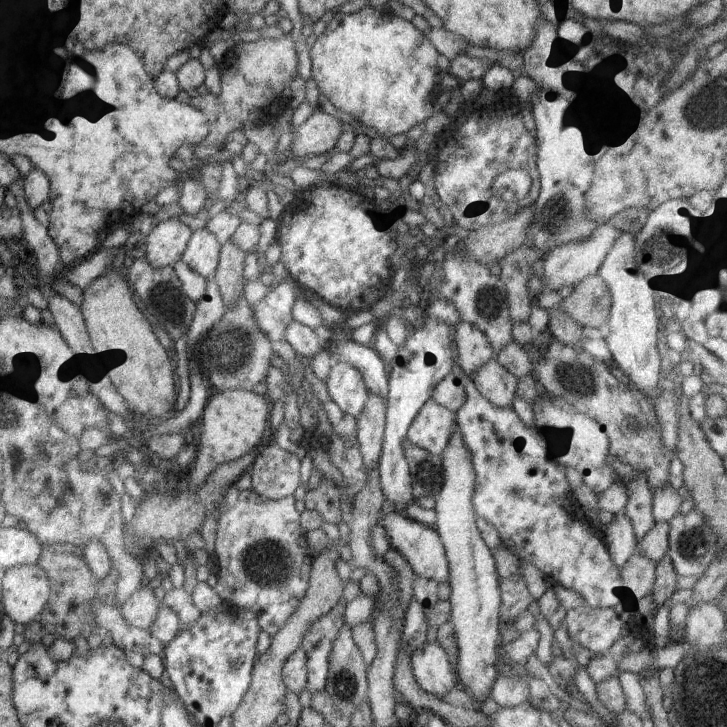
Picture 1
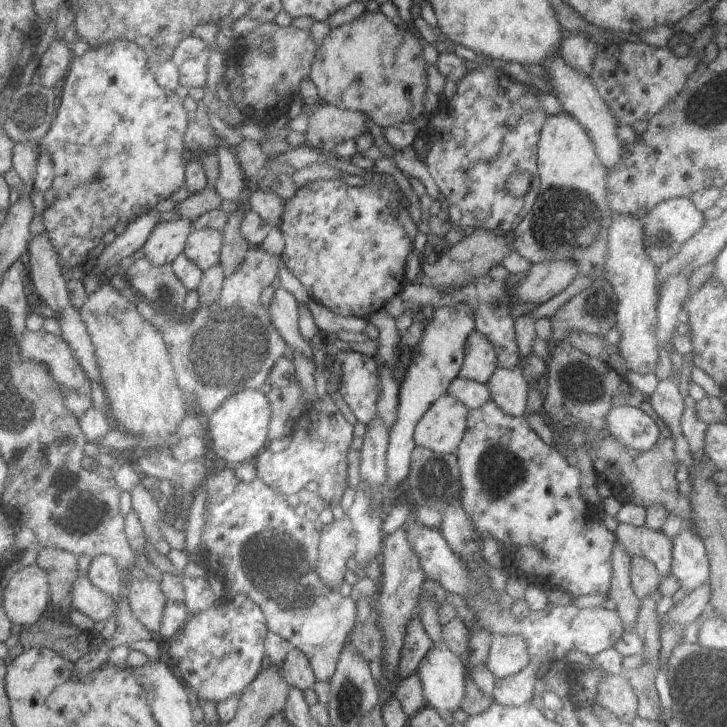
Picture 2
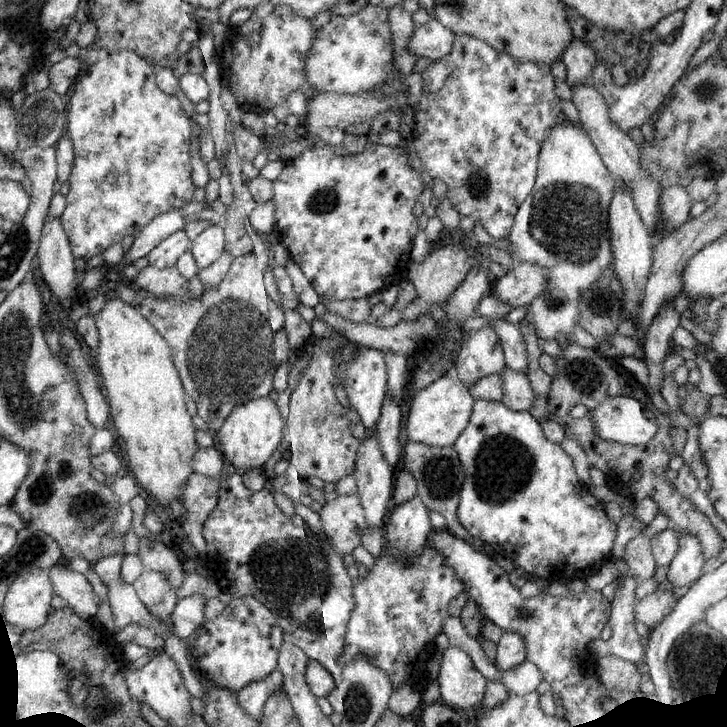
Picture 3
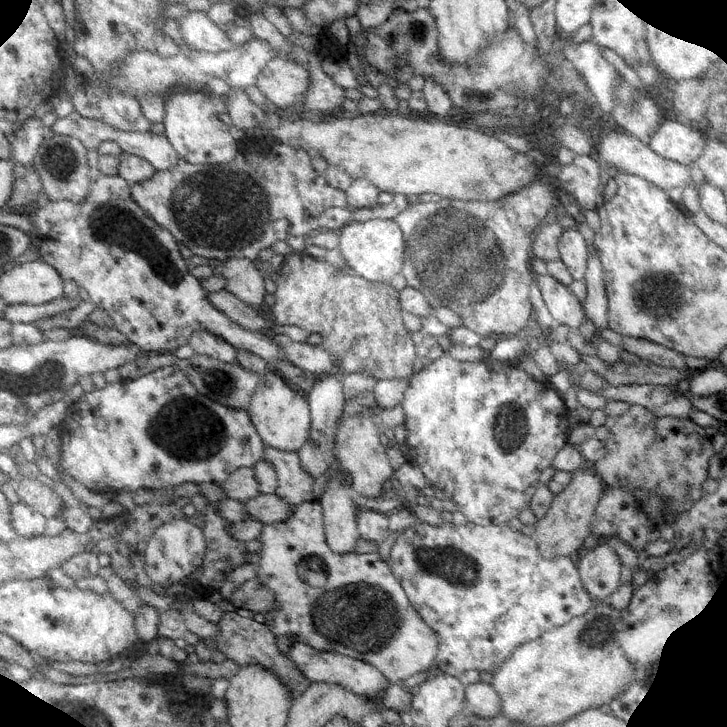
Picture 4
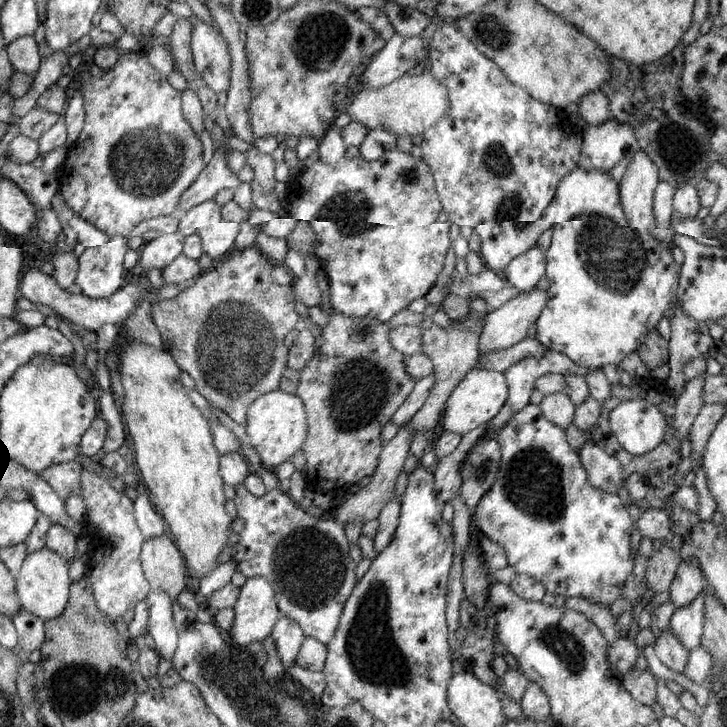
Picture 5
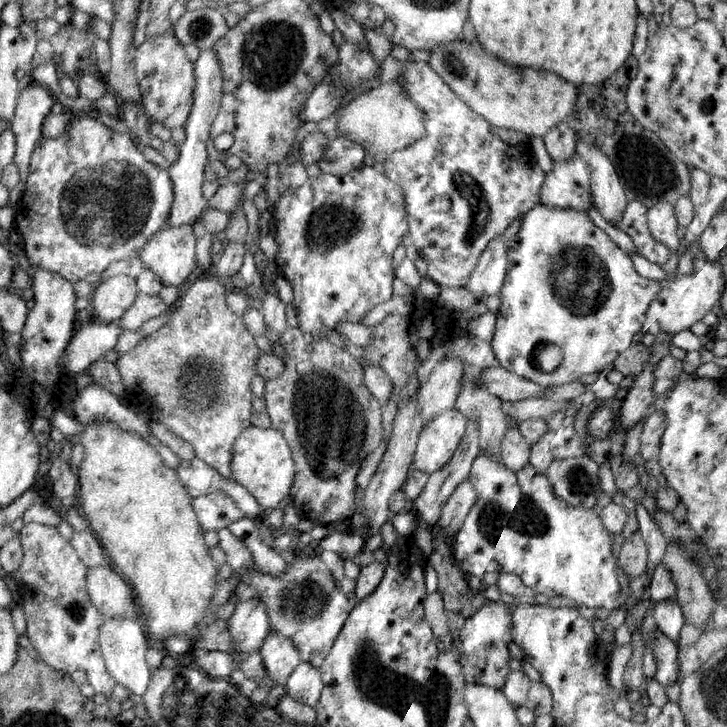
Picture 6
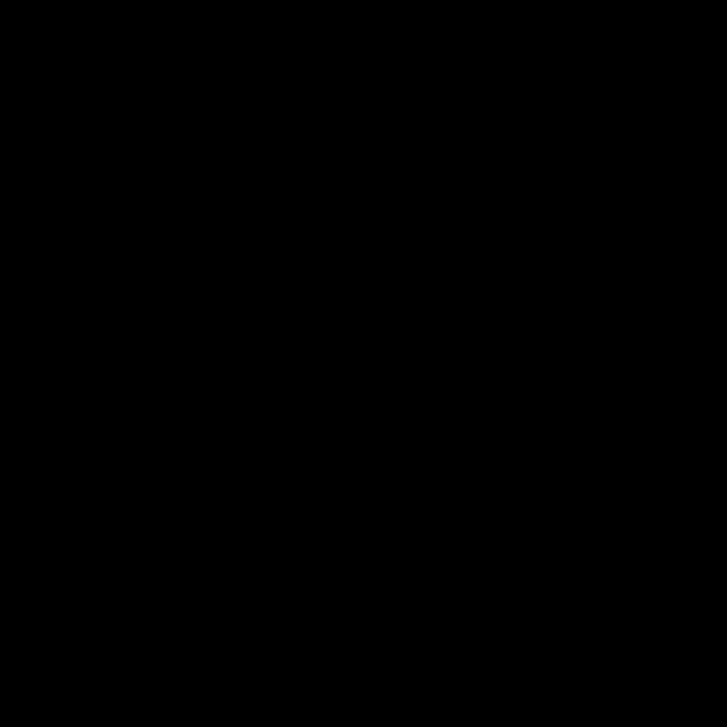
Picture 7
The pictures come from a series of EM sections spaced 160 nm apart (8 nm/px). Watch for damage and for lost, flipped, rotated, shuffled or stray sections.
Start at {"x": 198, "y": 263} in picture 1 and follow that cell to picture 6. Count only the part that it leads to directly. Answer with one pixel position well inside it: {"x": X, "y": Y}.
{"x": 170, "y": 254}

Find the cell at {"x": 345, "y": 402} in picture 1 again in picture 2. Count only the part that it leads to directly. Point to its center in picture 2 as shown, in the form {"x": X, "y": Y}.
{"x": 360, "y": 385}

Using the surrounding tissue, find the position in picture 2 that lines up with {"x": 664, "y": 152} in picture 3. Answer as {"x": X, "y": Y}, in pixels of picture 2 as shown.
{"x": 671, "y": 158}

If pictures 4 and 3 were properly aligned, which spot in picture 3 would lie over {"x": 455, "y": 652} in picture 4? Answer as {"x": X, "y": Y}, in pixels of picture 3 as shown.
{"x": 559, "y": 124}

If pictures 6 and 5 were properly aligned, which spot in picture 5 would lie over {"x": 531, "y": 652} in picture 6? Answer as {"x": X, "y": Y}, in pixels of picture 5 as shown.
{"x": 536, "y": 658}

